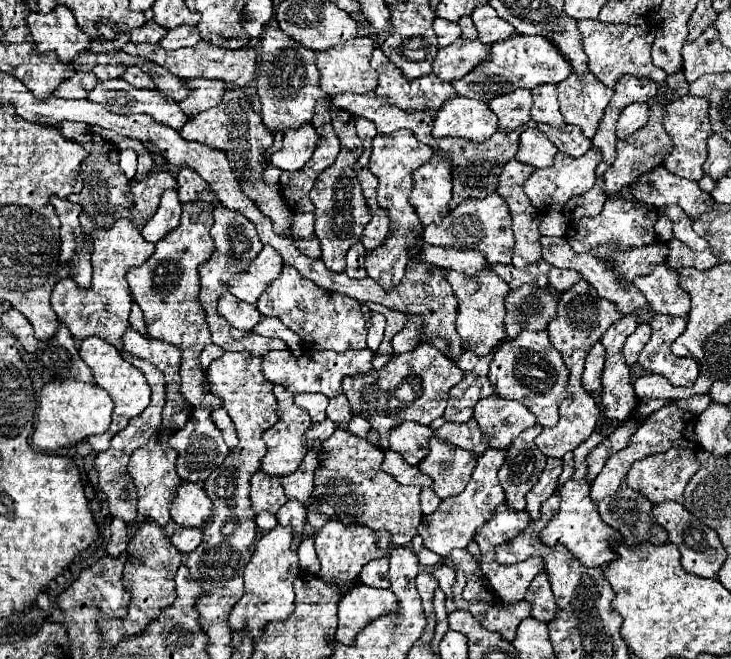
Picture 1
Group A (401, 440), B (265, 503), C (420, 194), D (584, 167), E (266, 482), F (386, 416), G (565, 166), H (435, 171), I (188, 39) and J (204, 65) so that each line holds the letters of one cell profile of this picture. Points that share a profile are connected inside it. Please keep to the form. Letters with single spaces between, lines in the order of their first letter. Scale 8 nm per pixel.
A
B E
C H
D G
F
I
J

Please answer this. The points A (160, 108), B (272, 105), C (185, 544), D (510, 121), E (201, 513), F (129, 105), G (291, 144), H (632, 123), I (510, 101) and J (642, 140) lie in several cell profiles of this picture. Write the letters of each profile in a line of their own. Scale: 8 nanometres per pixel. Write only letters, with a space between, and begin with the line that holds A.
A F
B
C
D I
E
G
H
J

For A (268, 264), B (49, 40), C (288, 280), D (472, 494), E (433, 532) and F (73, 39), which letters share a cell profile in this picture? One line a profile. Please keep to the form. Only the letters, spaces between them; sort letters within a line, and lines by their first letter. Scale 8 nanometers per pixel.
A
B F
C
D E

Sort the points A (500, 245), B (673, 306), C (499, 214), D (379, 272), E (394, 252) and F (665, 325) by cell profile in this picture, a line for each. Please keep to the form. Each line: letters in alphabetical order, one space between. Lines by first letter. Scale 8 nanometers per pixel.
A C
B
D E
F

